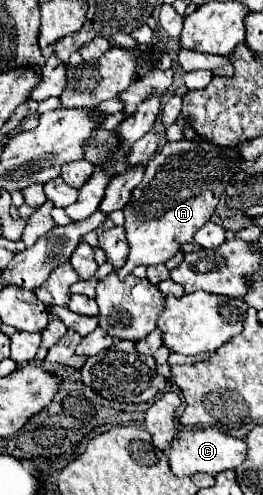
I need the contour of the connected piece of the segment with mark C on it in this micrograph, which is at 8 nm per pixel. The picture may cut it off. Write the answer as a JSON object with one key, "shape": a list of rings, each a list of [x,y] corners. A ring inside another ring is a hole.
{"shape":[[[203,429],[203,431],[179,431],[169,447],[169,467],[177,477],[191,477],[195,473],[209,473],[217,475],[219,471],[235,469],[243,463],[247,455],[247,445],[241,439],[229,437],[217,429]]]}

